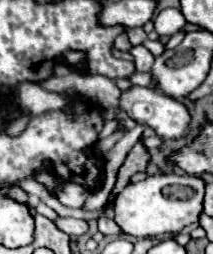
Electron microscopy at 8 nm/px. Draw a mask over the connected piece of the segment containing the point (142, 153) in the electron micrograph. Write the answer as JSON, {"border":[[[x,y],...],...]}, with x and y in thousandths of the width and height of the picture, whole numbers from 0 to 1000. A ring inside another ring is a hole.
{"border":[[[662,543],[662,551],[606,591],[587,638],[568,646],[568,661],[559,661],[559,677],[549,677],[540,732],[531,732],[531,748],[521,748],[521,764],[512,764],[512,787],[502,787],[502,811],[512,811],[512,819],[531,819],[531,803],[540,803],[540,772],[606,724],[615,693],[643,685],[643,677],[690,669],[700,638],[709,638],[709,606],[700,606],[700,591],[681,583],[671,543]]]}

